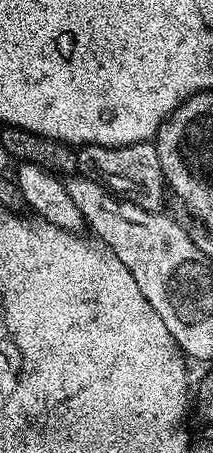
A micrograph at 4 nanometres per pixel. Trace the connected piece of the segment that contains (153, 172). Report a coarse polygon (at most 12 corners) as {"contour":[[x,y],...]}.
{"contour":[[154,142],[84,143],[79,171],[146,211],[162,212]]}

